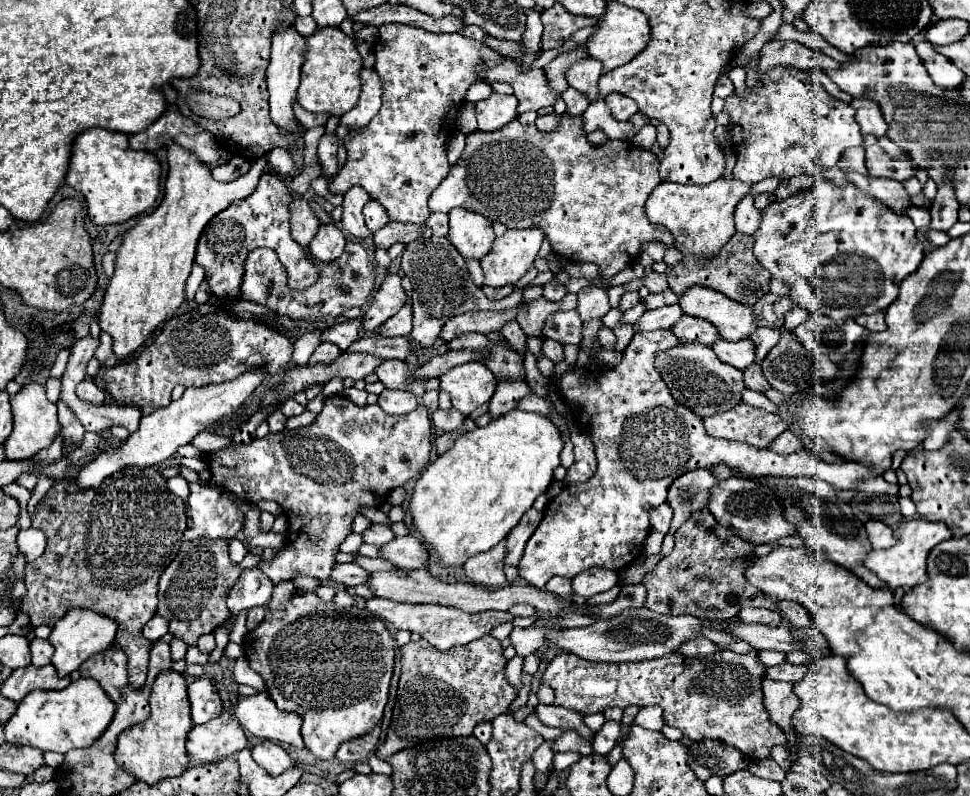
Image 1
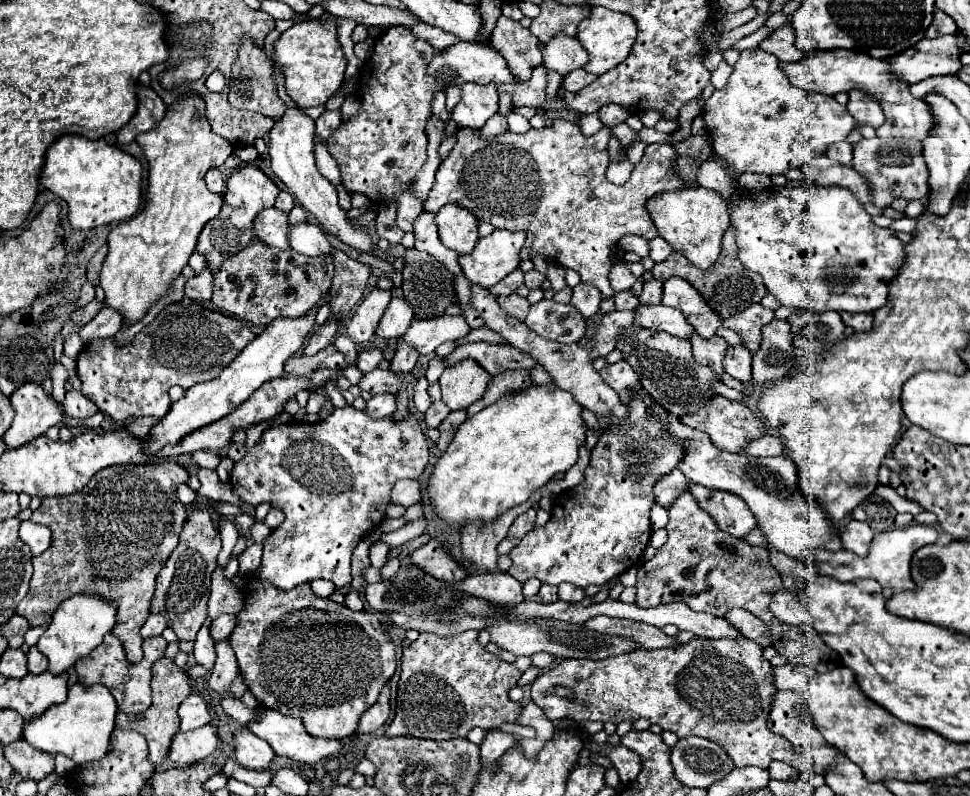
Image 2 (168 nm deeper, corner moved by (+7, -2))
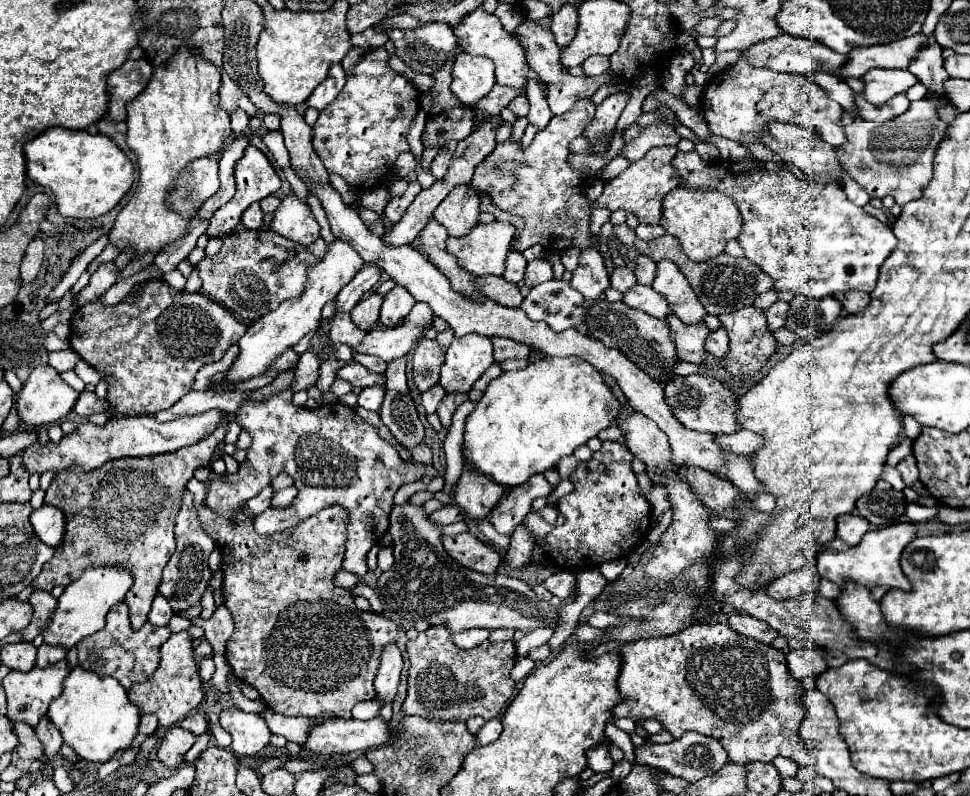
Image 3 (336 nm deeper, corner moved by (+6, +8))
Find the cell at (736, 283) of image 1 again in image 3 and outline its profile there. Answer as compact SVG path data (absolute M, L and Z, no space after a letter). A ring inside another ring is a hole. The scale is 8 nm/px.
M665 233L663 237L659 239L653 239L653 241L643 241L643 239L637 239L635 241L635 247L639 253L651 257L653 261L661 261L661 259L669 259L673 261L679 271L687 277L689 285L693 287L693 291L697 293L699 301L703 303L705 311L709 315L723 315L723 313L733 313L741 307L747 307L751 305L761 293L773 289L773 279L767 277L759 267L755 267L749 259L735 259L727 253L721 253L717 255L715 259L707 259L707 261L691 261L683 251L681 247L677 245L677 239L669 233Z

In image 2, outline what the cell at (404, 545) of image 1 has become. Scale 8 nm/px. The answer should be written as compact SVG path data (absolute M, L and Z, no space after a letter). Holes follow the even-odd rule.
M430 539L426 545L412 551L410 561L418 569L422 569L424 573L430 573L440 581L460 581L466 577L460 565L442 549L440 541L434 541L434 539Z

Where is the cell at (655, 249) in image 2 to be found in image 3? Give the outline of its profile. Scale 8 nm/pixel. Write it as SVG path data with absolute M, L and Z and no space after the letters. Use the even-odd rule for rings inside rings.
M639 223L635 233L637 233L639 239L649 241L649 239L657 239L659 235L665 235L665 229L661 225L643 225L643 223Z

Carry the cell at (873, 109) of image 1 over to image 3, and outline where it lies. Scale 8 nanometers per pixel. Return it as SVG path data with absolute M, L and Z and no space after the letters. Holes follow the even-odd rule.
M871 69L865 77L865 91L861 93L869 103L885 103L893 95L907 91L911 85L919 83L911 71L895 71L895 69Z

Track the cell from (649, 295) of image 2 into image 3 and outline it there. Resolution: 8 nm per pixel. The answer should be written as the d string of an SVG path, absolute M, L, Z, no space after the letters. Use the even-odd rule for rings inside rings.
M639 255L635 259L635 277L641 285L651 285L655 279L655 261L647 259L645 255Z

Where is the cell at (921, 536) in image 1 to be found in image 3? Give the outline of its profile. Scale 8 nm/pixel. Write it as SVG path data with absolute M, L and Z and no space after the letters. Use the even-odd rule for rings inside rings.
M897 523L897 525L891 525L887 529L869 531L861 539L861 543L855 545L855 547L845 545L841 539L833 539L817 555L819 577L833 581L839 587L845 587L847 581L853 581L853 583L863 585L867 589L877 587L877 585L885 585L885 587L891 587L891 589L911 591L911 583L907 581L907 577L903 575L903 571L899 567L899 555L905 549L905 545L911 539L915 539L915 535L917 535L915 525L911 525L911 523Z

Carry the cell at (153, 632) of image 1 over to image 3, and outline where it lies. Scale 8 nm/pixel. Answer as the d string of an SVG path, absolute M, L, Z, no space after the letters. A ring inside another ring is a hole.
M157 595L155 601L153 601L153 607L149 611L149 623L153 623L153 625L167 625L173 615L175 613L173 613L171 605L167 603L167 599L163 599L163 595Z

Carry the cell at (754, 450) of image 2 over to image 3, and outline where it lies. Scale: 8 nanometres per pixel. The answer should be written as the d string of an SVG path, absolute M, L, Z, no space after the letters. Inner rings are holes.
M737 431L733 435L715 435L715 441L719 443L719 447L727 453L735 453L735 455L749 455L753 451L757 451L763 443L763 437L751 431Z

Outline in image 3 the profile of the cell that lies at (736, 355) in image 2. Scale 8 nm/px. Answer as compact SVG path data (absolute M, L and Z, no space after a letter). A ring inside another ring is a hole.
M721 327L717 331L711 331L711 335L707 337L707 343L705 343L705 351L723 359L729 351L729 339L727 339L727 331Z

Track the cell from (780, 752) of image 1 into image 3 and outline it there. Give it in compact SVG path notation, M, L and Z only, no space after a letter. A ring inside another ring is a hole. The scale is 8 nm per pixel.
M777 757L777 759L773 761L773 765L775 765L775 769L779 771L779 775L781 775L783 779L787 779L787 777L795 777L795 773L797 773L797 763L791 761L791 759Z

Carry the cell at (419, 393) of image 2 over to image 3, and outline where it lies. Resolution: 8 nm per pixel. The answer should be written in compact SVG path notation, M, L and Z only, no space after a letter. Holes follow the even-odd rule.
M419 339L413 351L413 381L417 389L423 393L431 389L431 385L439 383L439 371L445 359L445 351L433 339Z

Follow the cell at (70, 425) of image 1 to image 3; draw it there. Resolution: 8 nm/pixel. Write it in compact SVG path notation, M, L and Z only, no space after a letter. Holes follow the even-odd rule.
M65 349L65 351L57 351L57 353L49 355L49 363L51 363L51 367L55 367L57 373L73 369L77 361L79 361L79 355L73 349Z

